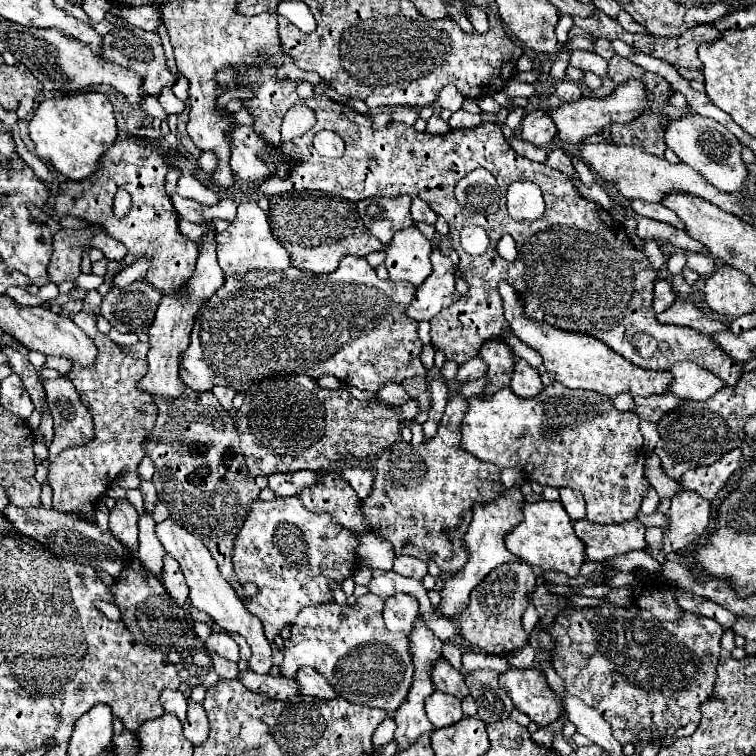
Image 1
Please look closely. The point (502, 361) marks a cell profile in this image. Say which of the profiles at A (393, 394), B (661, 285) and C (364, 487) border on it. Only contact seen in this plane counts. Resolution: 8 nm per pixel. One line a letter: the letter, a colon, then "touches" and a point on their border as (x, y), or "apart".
A: apart
B: apart
C: apart

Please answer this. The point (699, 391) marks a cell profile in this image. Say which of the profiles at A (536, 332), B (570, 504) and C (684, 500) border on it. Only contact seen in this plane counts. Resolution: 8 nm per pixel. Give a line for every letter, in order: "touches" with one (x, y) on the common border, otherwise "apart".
A: touches (672, 380)
B: apart
C: apart

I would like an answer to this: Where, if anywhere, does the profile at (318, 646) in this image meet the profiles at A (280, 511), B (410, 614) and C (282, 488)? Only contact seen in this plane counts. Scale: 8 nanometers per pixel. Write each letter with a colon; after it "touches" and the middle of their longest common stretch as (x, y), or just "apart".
A: touches (307, 606)
B: touches (386, 625)
C: apart

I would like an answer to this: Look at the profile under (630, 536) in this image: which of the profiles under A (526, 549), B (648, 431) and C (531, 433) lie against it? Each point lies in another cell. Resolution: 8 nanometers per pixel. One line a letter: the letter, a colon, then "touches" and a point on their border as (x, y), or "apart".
A: touches (580, 540)
B: apart
C: touches (609, 523)

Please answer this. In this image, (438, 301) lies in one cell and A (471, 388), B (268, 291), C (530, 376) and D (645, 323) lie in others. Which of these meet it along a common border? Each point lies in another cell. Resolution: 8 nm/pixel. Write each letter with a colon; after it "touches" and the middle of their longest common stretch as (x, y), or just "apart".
A: apart
B: touches (408, 307)
C: apart
D: touches (446, 307)

